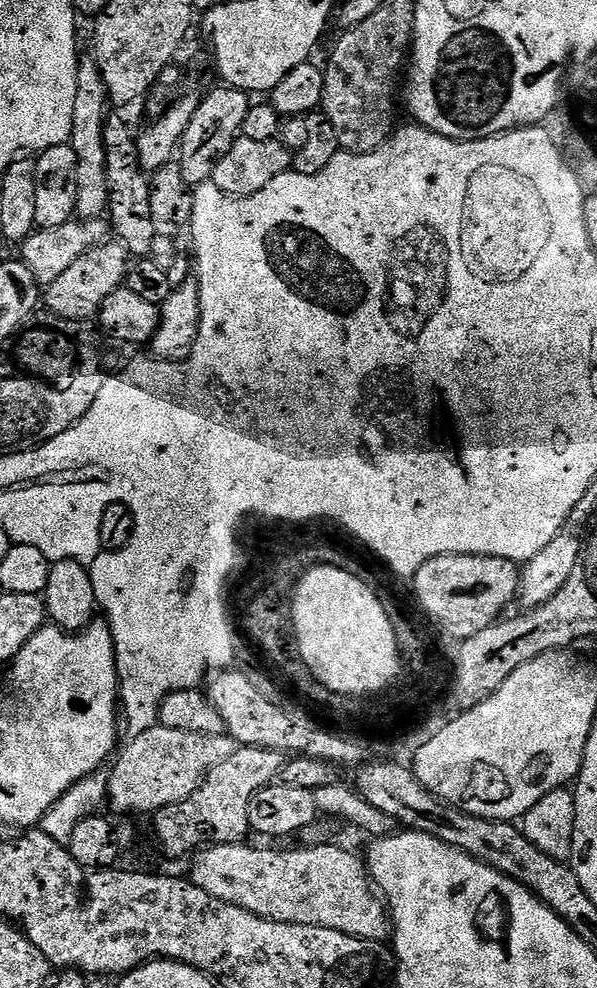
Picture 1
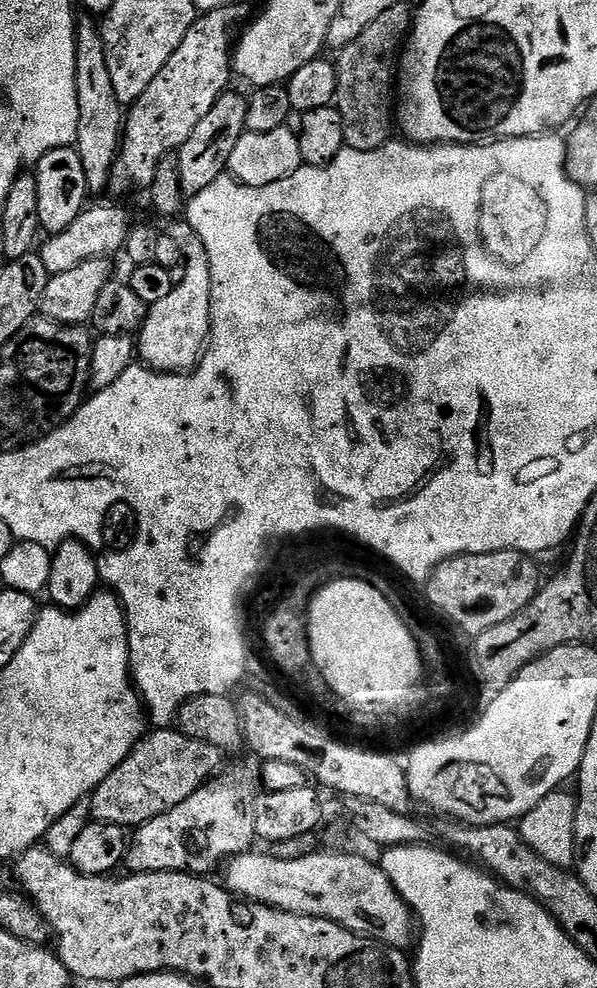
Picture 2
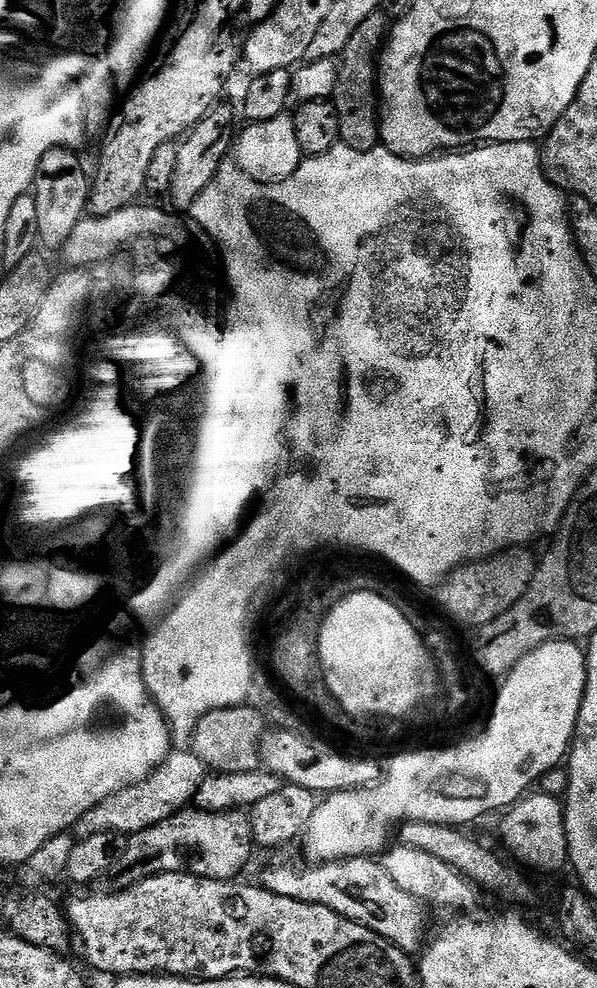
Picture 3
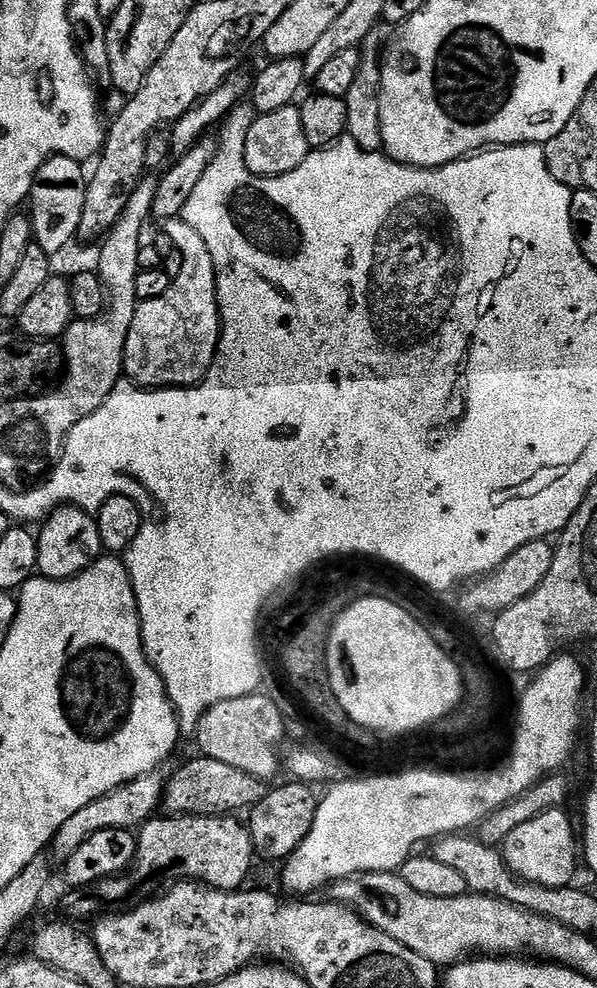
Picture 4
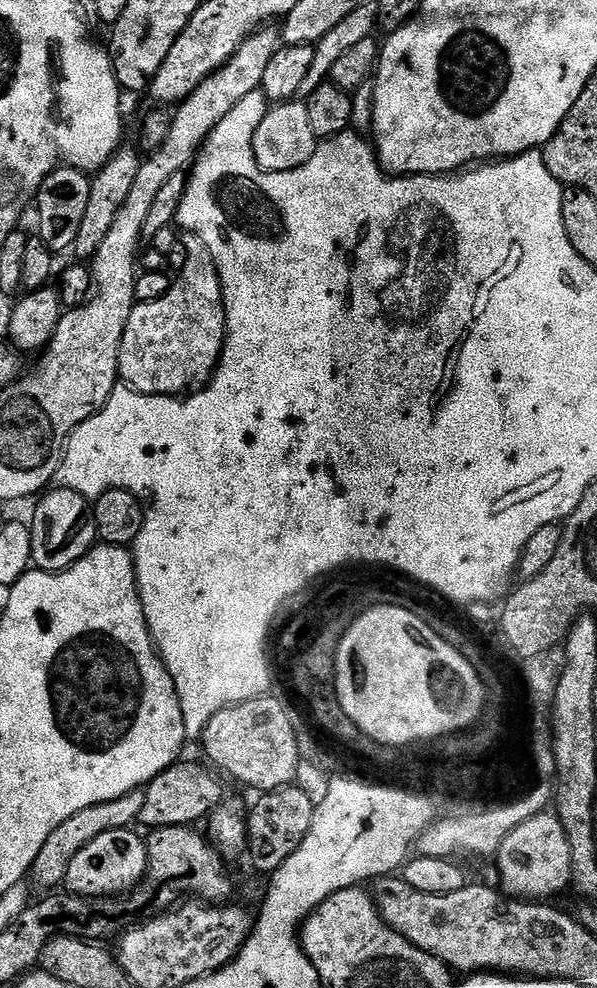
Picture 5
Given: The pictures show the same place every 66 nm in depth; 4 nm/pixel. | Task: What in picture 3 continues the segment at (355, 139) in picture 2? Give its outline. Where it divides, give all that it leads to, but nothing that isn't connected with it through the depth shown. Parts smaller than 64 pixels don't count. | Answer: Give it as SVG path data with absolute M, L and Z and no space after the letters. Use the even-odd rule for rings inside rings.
M387 11L375 12L354 32L354 38L350 40L342 53L341 80L338 89L338 107L342 117L340 121L340 139L349 144L354 150L368 152L371 148L381 147L380 121L382 108L380 98L380 69L378 67L382 55L382 49L390 35L390 23L388 24Z

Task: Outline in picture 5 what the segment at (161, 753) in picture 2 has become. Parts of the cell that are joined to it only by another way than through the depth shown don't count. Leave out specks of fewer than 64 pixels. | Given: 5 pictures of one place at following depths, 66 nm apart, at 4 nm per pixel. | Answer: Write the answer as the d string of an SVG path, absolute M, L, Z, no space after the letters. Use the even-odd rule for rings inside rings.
M137 790L117 800L102 802L98 806L90 806L86 810L78 810L78 814L74 814L74 818L66 818L66 822L62 822L62 826L58 826L58 830L54 830L54 834L50 834L50 838L46 838L42 850L38 850L38 858L32 863L32 872L34 877L36 876L37 882L42 887L48 888L44 890L55 889L52 888L55 884L63 885L66 870L70 870L70 862L74 862L74 854L78 854L78 850L82 850L87 844L94 842L94 838L98 838L98 834L106 834L106 830L132 828L140 819L144 798L145 793Z

